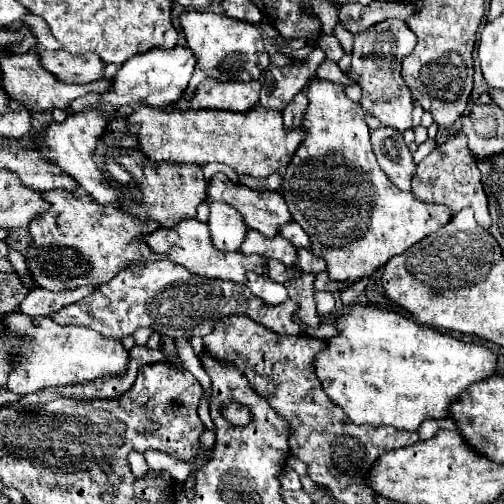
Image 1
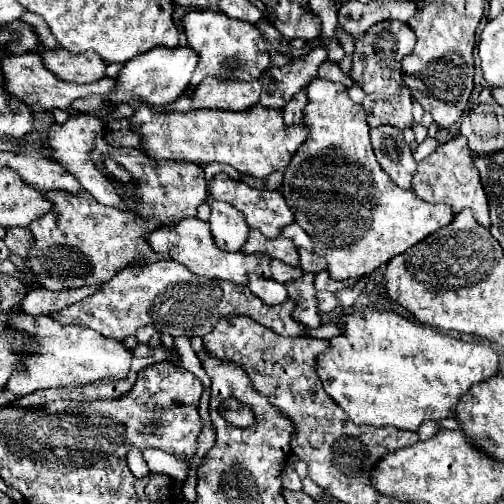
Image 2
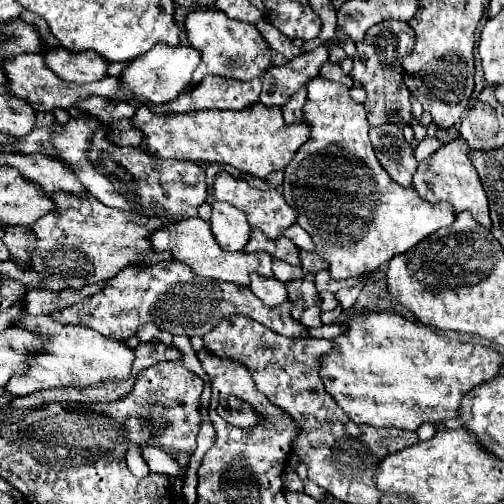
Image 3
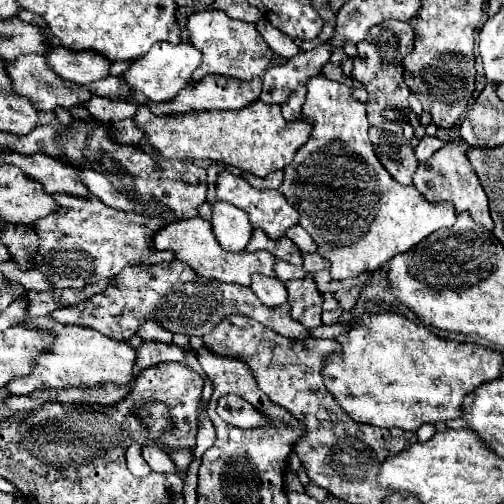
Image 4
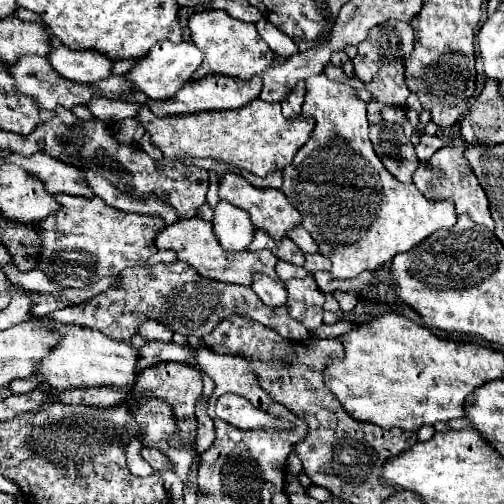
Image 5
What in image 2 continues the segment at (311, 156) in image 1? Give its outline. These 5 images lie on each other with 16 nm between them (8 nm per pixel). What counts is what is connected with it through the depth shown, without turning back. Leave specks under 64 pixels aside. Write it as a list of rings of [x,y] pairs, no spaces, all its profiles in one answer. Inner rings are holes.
[[[314,78],[308,84],[308,104],[304,108],[304,124],[310,128],[308,140],[298,148],[292,162],[284,170],[284,182],[280,192],[288,206],[296,212],[296,222],[310,234],[314,252],[328,262],[332,280],[348,280],[372,274],[376,268],[386,264],[392,256],[406,252],[432,232],[452,224],[454,212],[448,204],[430,204],[416,196],[416,192],[404,190],[390,180],[380,168],[370,136],[366,112],[360,104],[352,102],[348,88],[338,82]]]

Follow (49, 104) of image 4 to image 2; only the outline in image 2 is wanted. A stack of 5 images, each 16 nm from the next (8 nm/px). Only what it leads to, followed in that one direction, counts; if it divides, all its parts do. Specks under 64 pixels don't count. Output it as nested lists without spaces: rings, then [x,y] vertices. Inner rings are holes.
[[[26,52],[26,54],[20,54],[20,56],[2,58],[2,72],[4,72],[4,78],[6,78],[8,92],[14,98],[24,100],[30,108],[34,108],[34,112],[50,112],[54,108],[68,110],[72,106],[72,102],[76,100],[70,92],[70,84],[56,78],[56,74],[52,74],[44,66],[42,56],[36,54],[36,52]]]

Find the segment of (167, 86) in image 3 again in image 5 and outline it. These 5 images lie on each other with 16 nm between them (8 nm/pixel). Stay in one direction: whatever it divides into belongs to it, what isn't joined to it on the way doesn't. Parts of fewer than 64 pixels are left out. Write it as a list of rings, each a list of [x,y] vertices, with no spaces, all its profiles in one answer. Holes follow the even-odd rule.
[[[160,40],[160,44],[156,44],[148,52],[148,56],[136,62],[136,66],[126,74],[126,78],[132,82],[136,90],[144,92],[146,96],[154,100],[166,100],[172,98],[184,86],[184,82],[192,78],[194,70],[200,66],[202,60],[204,60],[204,52],[200,52],[200,48],[196,48],[192,42],[172,44],[170,40]]]

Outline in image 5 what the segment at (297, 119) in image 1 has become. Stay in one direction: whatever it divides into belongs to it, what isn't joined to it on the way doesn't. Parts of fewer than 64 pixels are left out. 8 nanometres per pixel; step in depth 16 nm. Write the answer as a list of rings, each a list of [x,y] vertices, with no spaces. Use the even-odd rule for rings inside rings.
[[[300,82],[292,92],[288,92],[286,100],[282,102],[282,114],[284,116],[294,116],[300,112],[300,106],[304,102],[304,82]]]

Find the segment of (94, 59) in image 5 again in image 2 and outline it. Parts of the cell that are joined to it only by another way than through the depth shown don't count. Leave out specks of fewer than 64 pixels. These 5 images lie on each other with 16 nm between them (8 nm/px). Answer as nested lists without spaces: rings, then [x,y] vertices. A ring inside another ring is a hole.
[[[64,48],[44,50],[42,58],[44,58],[44,66],[50,72],[54,72],[60,80],[74,84],[88,84],[104,78],[108,66],[96,52],[72,54]]]

